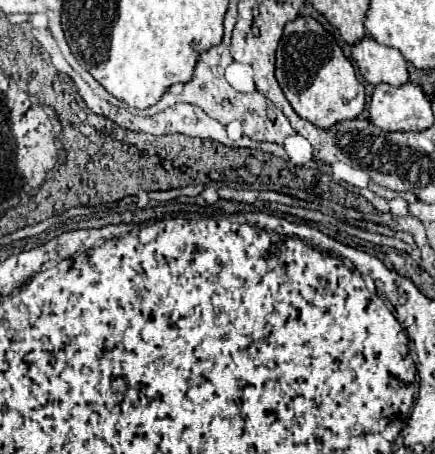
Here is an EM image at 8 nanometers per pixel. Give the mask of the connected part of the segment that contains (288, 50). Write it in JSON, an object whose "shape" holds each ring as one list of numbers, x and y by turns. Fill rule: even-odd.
{"shape":[[298,16,284,26,284,36,276,50,276,80,296,114,320,128,360,116,366,104,364,86,358,82,352,62,342,54,334,36,314,18]]}

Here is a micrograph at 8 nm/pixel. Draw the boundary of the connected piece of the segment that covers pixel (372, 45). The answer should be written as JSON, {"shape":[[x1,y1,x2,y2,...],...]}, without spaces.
{"shape":[[364,36,360,42,352,44,352,58,358,64,360,74,370,84,386,82,392,86,402,86,408,82,404,56,396,48,378,44,370,36]]}

